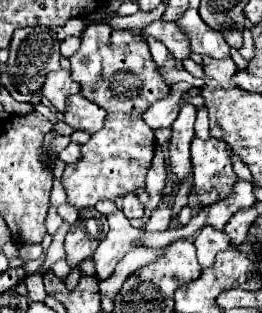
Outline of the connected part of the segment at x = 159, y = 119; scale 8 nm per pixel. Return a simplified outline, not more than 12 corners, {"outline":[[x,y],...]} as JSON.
{"outline":[[173,84],[171,94],[145,112],[153,130],[169,128],[179,114],[179,100],[193,86]]}

